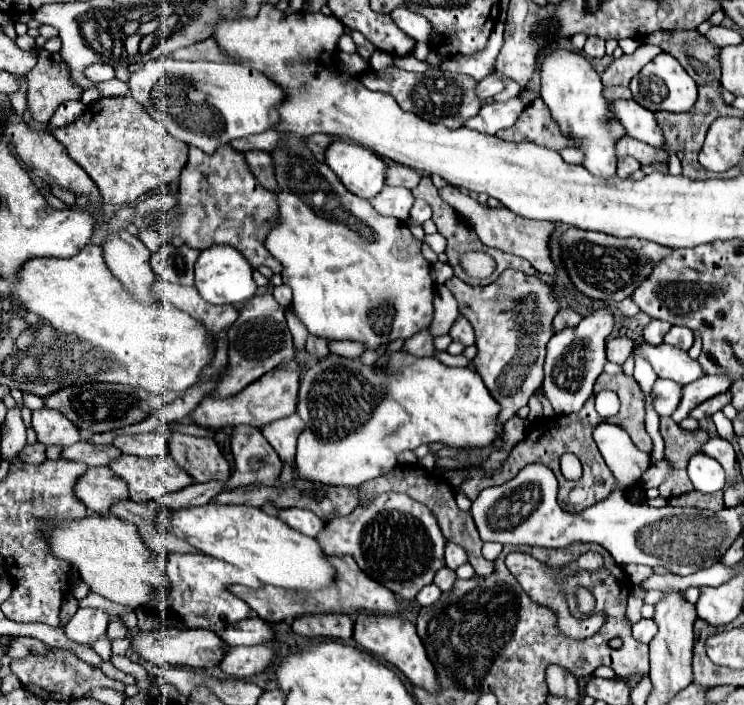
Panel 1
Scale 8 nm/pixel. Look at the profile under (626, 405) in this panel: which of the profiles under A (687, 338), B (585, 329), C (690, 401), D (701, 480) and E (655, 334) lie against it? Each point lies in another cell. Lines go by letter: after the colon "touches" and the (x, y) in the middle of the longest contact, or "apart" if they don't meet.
A: apart
B: touches (595, 382)
C: apart
D: apart
E: apart

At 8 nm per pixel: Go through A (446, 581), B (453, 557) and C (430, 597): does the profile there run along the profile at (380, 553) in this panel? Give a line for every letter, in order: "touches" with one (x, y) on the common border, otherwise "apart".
A: touches (436, 573)
B: touches (444, 554)
C: touches (421, 589)

